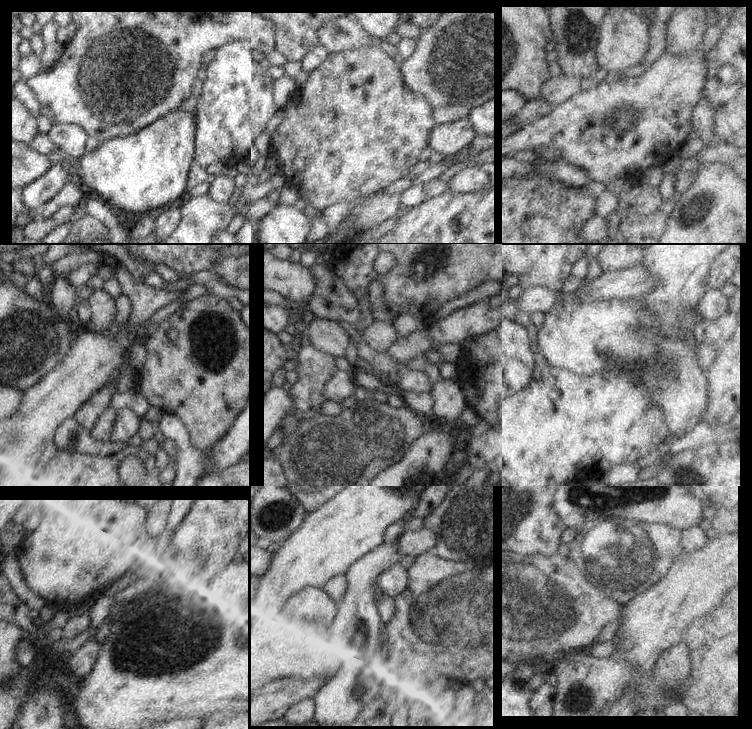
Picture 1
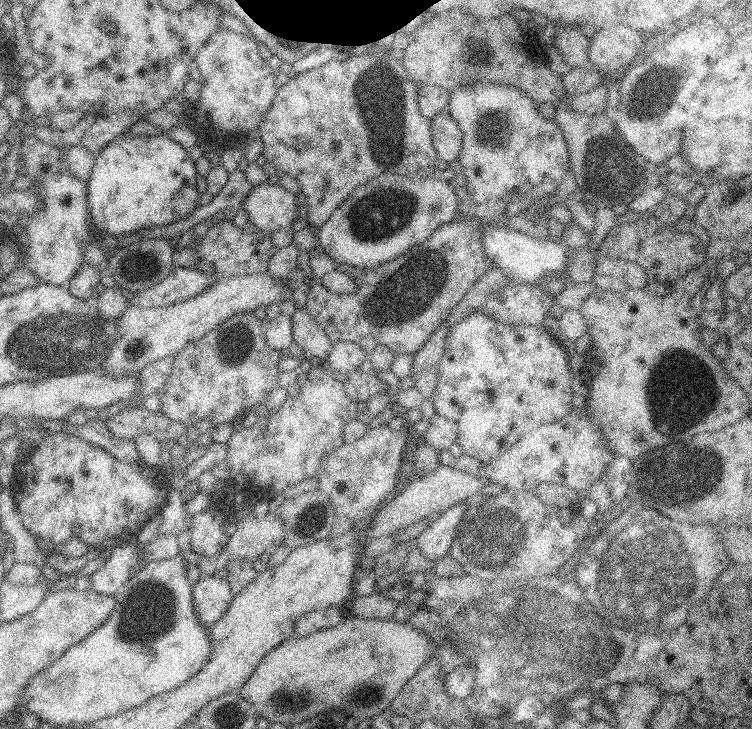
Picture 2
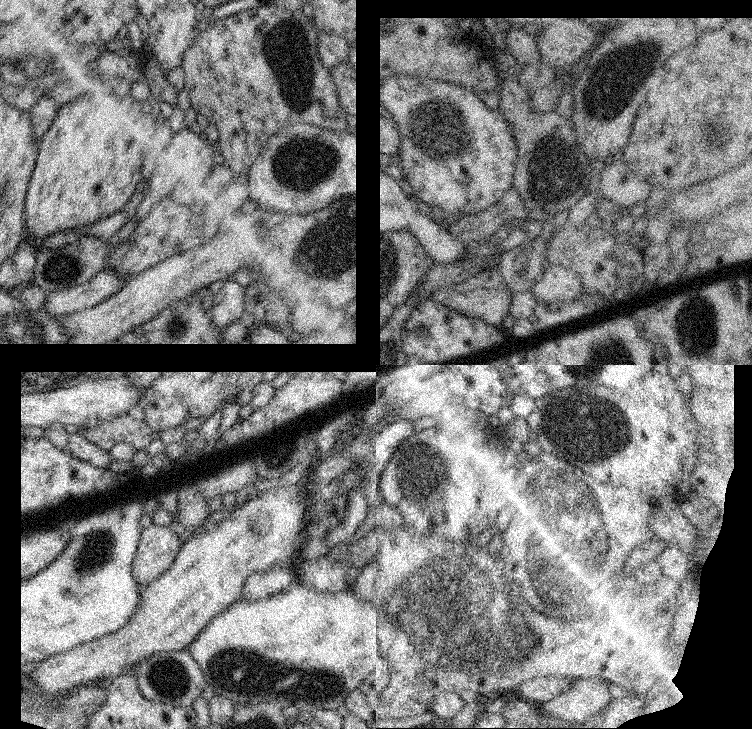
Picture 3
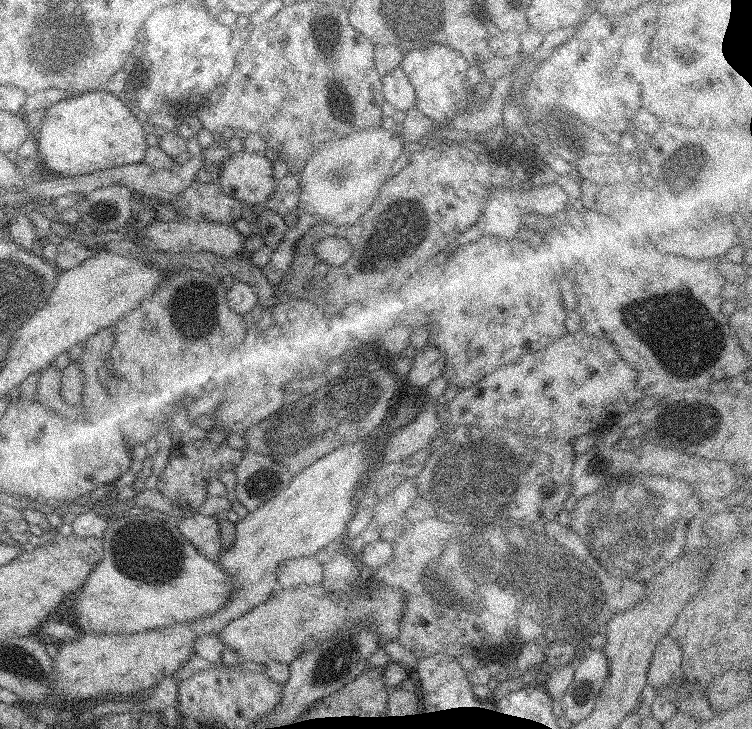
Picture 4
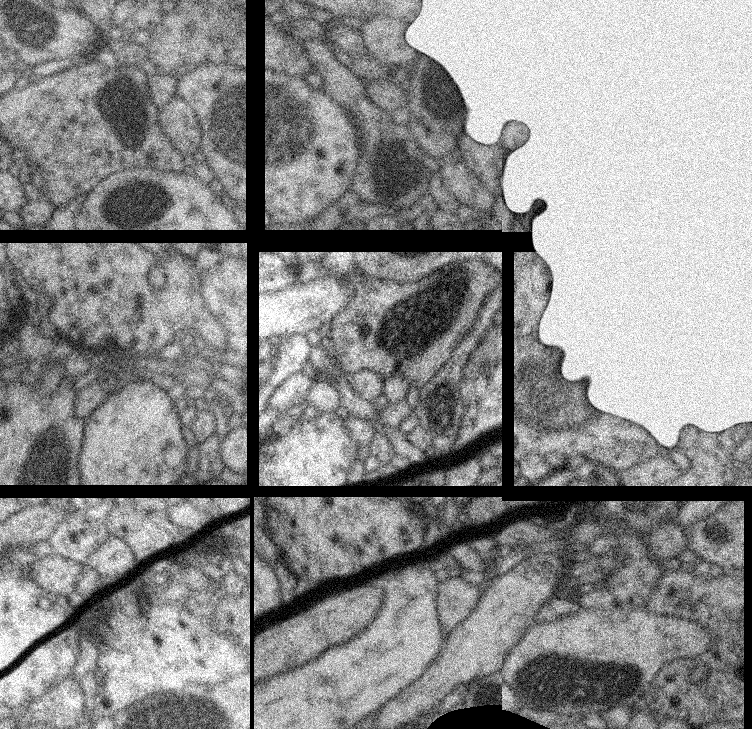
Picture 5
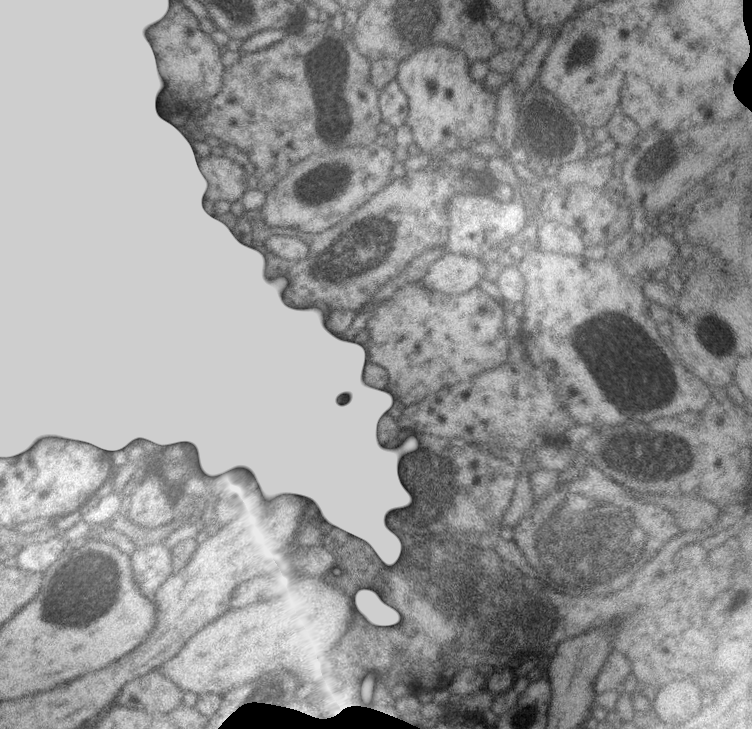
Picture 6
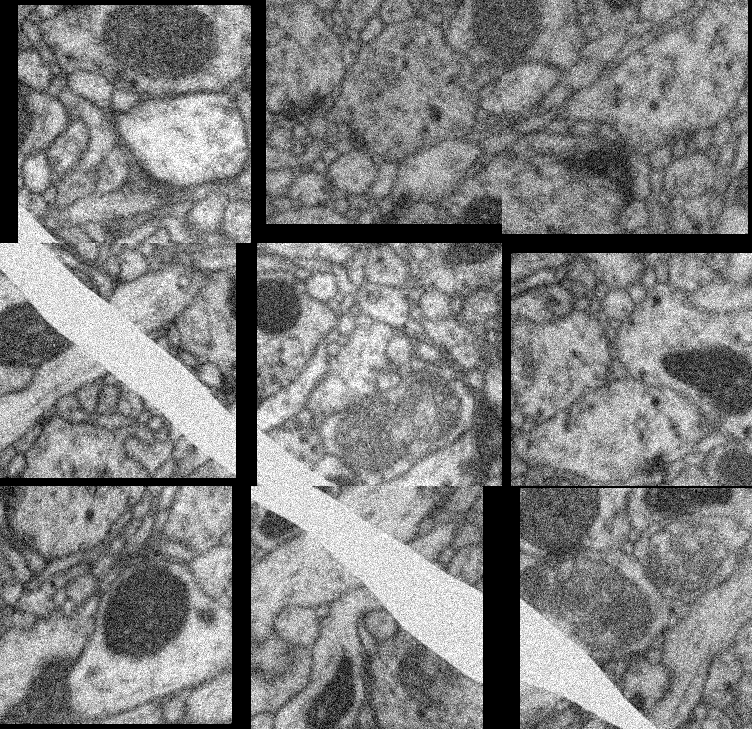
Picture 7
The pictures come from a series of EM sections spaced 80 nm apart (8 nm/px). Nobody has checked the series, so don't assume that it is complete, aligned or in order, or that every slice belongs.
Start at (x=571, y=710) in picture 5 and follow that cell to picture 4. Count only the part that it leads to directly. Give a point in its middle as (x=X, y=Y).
(x=296, y=621)

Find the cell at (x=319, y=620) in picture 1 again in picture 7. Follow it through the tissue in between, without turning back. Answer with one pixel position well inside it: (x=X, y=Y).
(x=300, y=626)

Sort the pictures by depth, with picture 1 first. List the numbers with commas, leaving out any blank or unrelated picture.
1, 7, 4, 6, 2, 3, 5

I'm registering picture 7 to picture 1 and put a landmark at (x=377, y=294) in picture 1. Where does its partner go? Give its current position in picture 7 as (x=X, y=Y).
(x=432, y=260)

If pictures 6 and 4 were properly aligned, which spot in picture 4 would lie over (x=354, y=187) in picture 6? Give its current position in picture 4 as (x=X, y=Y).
(x=373, y=174)

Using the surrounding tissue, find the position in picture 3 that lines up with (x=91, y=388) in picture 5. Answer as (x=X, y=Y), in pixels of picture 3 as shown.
(x=57, y=97)

